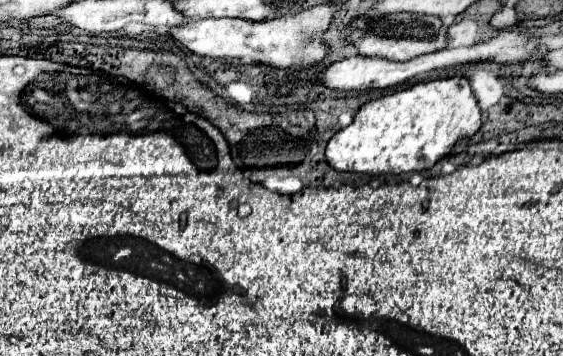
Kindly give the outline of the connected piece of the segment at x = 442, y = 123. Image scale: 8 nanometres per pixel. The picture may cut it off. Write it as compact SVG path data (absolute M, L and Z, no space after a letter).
M454 77L454 79L416 83L410 89L396 91L362 105L354 121L328 141L326 163L336 171L368 173L368 175L382 175L382 173L398 175L408 171L426 171L432 169L440 159L450 157L454 153L454 147L460 143L460 139L474 137L480 125L482 125L480 107L468 79Z

